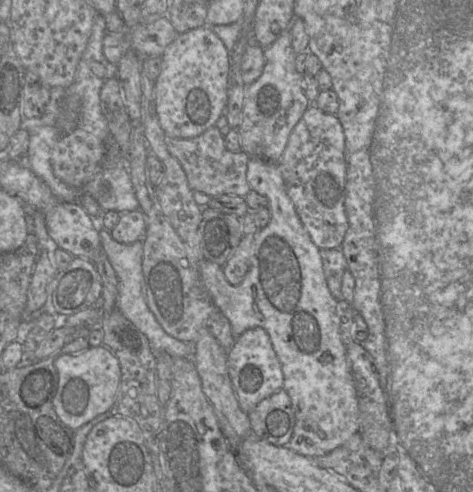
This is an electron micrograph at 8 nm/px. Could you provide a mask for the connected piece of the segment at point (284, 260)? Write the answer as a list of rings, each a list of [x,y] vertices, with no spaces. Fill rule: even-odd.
[[[252,157],[246,171],[252,191],[268,199],[271,213],[269,223],[253,234],[249,269],[239,285],[230,284],[223,266],[201,261],[200,275],[217,309],[229,320],[237,339],[245,331],[261,327],[268,333],[273,349],[281,363],[284,389],[290,396],[295,414],[295,425],[290,441],[284,446],[306,457],[316,458],[342,446],[360,429],[360,413],[354,379],[347,359],[346,345],[340,336],[338,300],[330,292],[320,249],[313,243],[291,201],[275,161]]]

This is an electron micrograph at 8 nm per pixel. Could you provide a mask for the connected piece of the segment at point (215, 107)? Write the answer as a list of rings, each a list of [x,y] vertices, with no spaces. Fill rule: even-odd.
[[[203,26],[194,28],[192,30],[178,34],[174,41],[166,48],[166,50],[161,55],[161,60],[161,72],[155,81],[153,96],[155,113],[158,118],[159,124],[166,136],[176,139],[195,138],[209,128],[215,126],[218,118],[225,112],[229,94],[230,52],[226,49],[222,40],[215,34],[214,31],[210,29],[210,27]]]

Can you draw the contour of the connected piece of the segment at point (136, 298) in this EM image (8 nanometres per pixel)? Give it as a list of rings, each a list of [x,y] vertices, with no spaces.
[[[102,226],[99,233],[103,253],[107,256],[118,279],[117,308],[120,313],[147,337],[155,352],[165,352],[172,358],[192,360],[195,353],[195,342],[181,341],[167,334],[146,304],[142,270],[143,240],[131,244],[119,243],[112,238],[110,231]]]

